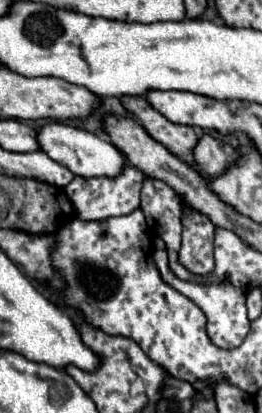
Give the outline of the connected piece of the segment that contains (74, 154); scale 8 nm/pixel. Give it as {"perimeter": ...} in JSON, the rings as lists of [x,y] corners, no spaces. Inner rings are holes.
{"perimeter":[[[49,122],[37,128],[37,142],[39,148],[51,158],[57,160],[61,166],[69,168],[77,176],[93,178],[93,176],[117,176],[125,166],[125,156],[103,136],[93,132],[69,126],[65,122]]]}

